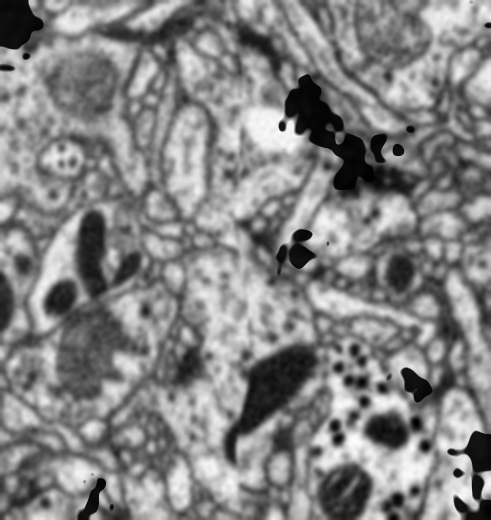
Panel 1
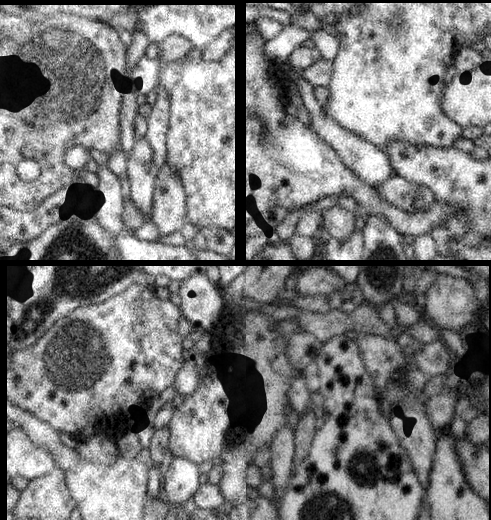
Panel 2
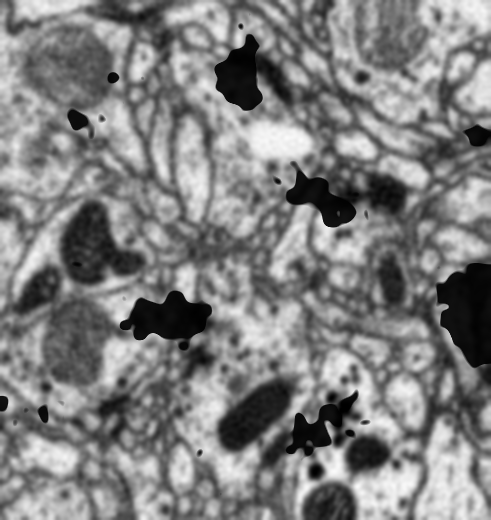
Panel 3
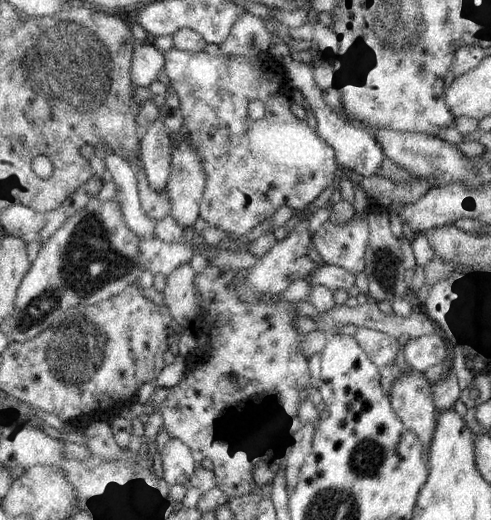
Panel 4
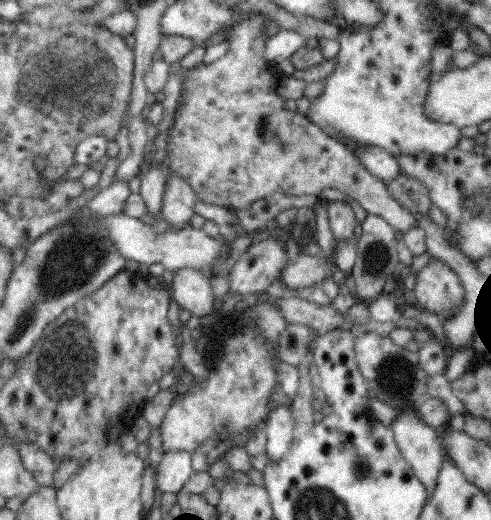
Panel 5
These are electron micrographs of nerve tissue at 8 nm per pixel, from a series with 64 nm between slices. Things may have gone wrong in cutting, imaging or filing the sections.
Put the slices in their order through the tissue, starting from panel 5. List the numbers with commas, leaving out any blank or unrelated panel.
5, 2, 4, 3, 1

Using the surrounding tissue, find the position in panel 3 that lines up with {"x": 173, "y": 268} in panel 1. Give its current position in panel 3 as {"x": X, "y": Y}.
{"x": 184, "y": 267}

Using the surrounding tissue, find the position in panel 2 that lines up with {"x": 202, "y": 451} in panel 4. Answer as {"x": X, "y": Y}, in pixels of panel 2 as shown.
{"x": 209, "y": 464}

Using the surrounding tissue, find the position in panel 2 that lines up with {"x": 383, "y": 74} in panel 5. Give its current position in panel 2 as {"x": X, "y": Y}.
{"x": 387, "y": 74}

